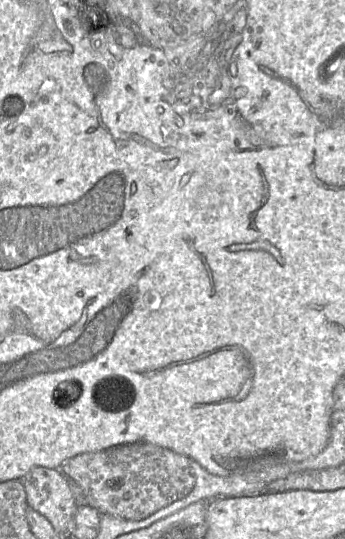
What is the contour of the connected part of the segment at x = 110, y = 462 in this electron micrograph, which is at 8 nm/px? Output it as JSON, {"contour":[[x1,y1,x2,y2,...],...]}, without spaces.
{"contour":[[125,444,83,453,66,460,61,473,83,491,89,506,101,514,126,520,142,520,186,497,194,488,193,459,153,444]]}

